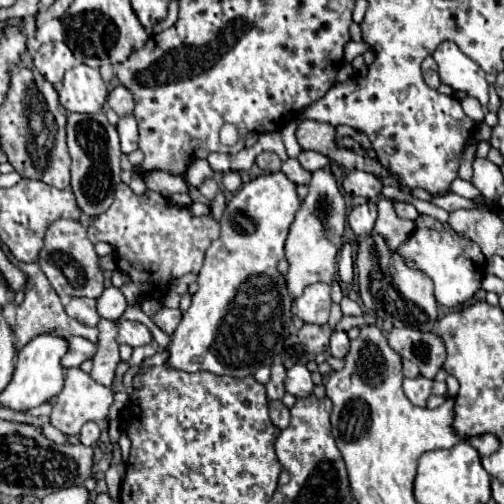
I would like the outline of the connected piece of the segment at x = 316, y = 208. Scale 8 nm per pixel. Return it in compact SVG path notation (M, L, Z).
M316 170L308 184L308 194L302 200L302 206L296 212L296 218L290 226L290 234L284 248L286 260L290 264L286 274L286 286L288 286L288 292L292 294L292 300L296 300L300 292L308 284L314 284L316 280L332 284L334 274L338 272L336 258L340 252L344 226L346 226L346 204L336 184L336 178L332 172Z

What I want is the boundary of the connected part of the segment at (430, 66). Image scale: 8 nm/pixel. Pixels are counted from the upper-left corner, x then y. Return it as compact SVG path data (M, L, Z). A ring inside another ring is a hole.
M428 56L424 62L422 62L422 76L424 76L424 82L430 86L430 88L438 88L440 86L440 78L438 78L438 70L436 70L436 62Z

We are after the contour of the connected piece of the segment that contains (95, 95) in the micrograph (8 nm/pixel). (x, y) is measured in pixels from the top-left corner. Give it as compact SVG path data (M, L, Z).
M80 64L64 74L60 104L68 112L86 112L86 114L100 112L106 102L106 96L108 90L104 80L100 78L98 68Z

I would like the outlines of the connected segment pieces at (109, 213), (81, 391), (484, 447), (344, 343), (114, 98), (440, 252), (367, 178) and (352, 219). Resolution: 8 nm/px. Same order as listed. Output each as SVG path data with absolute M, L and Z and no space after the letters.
M118 184L114 204L100 216L96 216L88 226L90 242L110 242L116 248L118 268L130 276L130 284L122 286L122 294L128 304L138 304L138 296L148 292L164 292L172 280L194 272L198 274L204 262L208 246L218 238L220 224L214 216L190 216L188 208L170 204L158 192L146 192L136 196L130 186Z
M70 368L64 380L64 388L62 392L56 396L58 402L50 414L50 424L54 424L60 432L64 432L66 436L74 436L80 432L80 428L86 422L102 422L104 418L108 418L110 414L110 406L114 402L114 394L110 388L98 384L96 380L92 380L86 372L82 372L80 368Z
M482 434L482 436L476 436L476 438L466 438L466 440L468 440L470 446L474 446L478 450L480 456L488 456L488 454L496 452L498 446L500 446L498 438L492 436L492 434Z
M336 330L336 332L330 336L330 354L332 354L334 358L346 358L348 348L350 348L350 340L348 340L346 332Z
M116 86L116 88L110 92L108 104L110 104L110 108L112 108L120 118L134 112L134 98L132 98L132 94L130 94L124 86Z
M420 214L414 220L414 232L398 246L396 252L404 258L404 262L408 262L408 266L428 274L428 278L434 282L434 296L438 304L446 308L456 308L472 300L480 290L480 282L486 270L486 258L476 242L462 234L456 234L448 222L440 222L436 218Z
M350 170L342 180L342 188L350 196L362 196L362 198L378 200L380 190L382 190L382 182L374 174L368 174L362 170Z
M366 202L366 204L360 204L360 206L352 208L352 212L348 216L348 224L350 224L350 228L354 230L356 236L366 236L366 234L372 232L376 216L378 216L376 204Z

